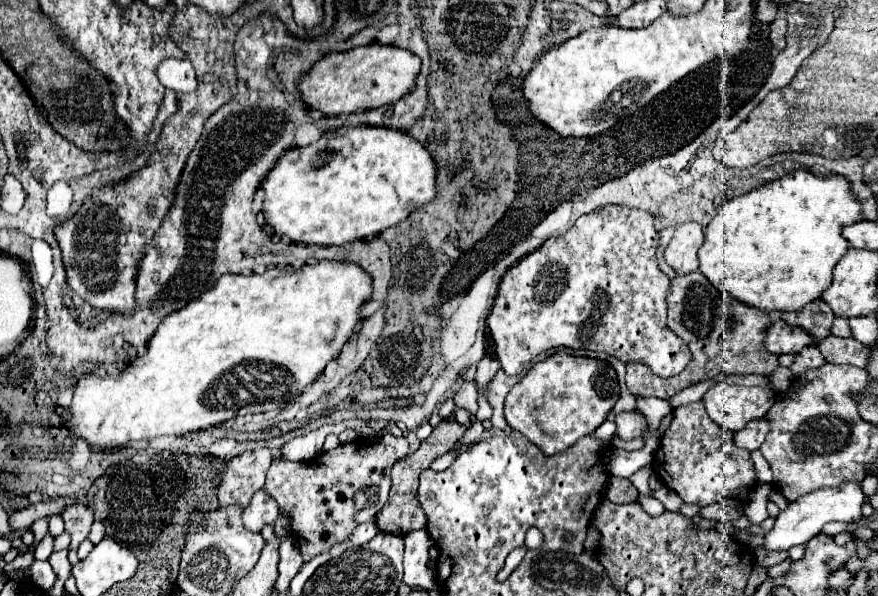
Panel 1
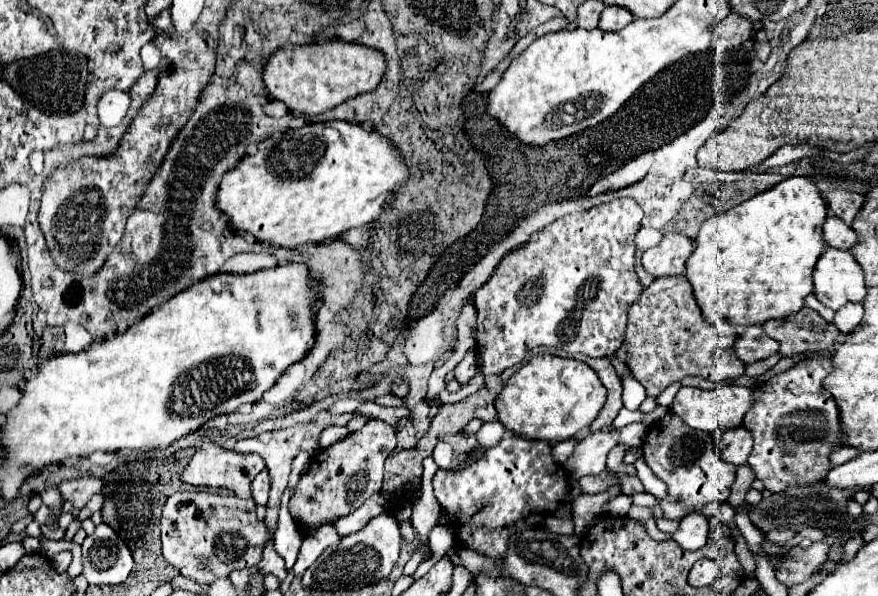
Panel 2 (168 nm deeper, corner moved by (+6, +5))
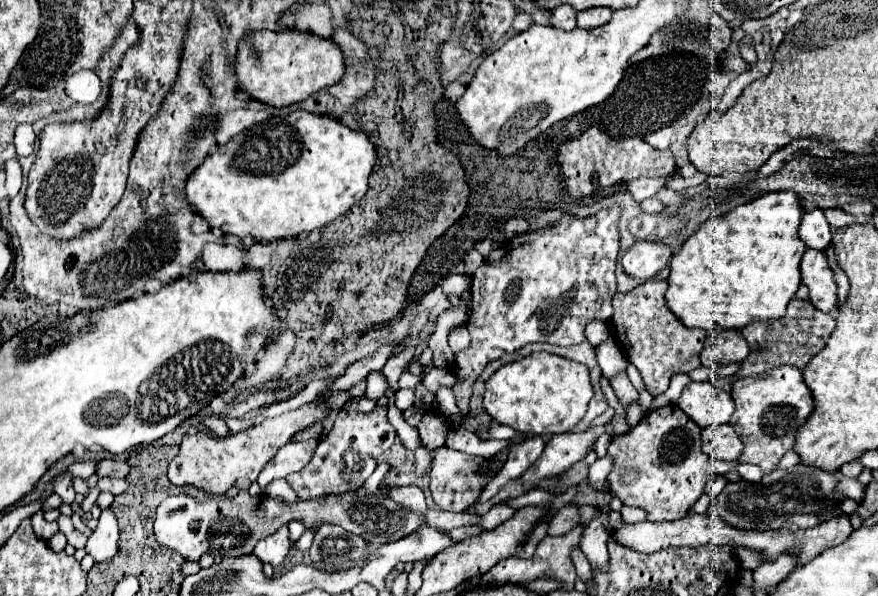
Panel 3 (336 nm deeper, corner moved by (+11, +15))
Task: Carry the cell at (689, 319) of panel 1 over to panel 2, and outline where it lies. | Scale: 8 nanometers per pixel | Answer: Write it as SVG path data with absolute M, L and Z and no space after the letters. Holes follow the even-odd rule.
M686 275L658 277L646 287L640 299L628 311L626 343L614 353L650 397L658 397L670 383L688 375L698 375L714 383L744 373L744 363L734 355L734 323L720 319L710 323L696 303Z

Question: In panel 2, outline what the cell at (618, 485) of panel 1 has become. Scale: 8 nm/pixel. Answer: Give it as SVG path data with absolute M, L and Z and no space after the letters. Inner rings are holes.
M614 485L602 493L594 493L594 495L578 495L572 501L572 517L574 517L574 525L576 531L574 535L582 535L590 529L590 525L594 525L594 519L598 519L598 513L602 511L602 507L618 497L622 493L622 487Z

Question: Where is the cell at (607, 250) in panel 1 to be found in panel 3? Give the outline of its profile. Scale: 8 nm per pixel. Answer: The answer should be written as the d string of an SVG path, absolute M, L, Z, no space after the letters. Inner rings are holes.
M619 207L605 209L593 217L573 217L563 215L563 219L543 231L523 233L509 239L503 247L495 249L485 263L475 271L471 281L473 311L467 319L471 333L471 343L463 353L453 355L455 367L451 367L453 377L459 381L451 387L461 415L469 413L469 399L473 393L473 383L485 369L485 365L505 353L513 353L529 343L551 343L551 345L575 345L585 341L583 329L589 321L601 319L609 321L613 315L611 299L615 295L615 259L619 253Z

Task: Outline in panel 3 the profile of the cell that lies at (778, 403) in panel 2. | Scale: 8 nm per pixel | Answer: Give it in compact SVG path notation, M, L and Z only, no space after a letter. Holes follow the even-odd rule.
M783 365L757 377L737 379L731 385L731 399L735 401L735 413L729 425L733 425L745 445L739 463L759 465L765 473L775 471L779 459L793 449L799 425L803 425L805 417L813 411L813 397L801 371L791 365Z

